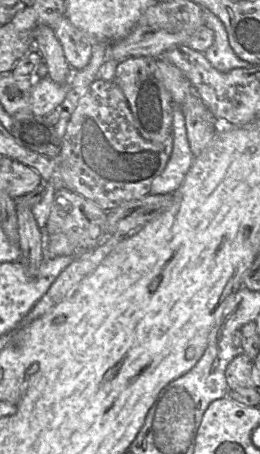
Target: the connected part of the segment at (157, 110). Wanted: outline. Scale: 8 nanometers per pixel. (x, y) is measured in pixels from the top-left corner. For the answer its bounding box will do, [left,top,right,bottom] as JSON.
[113,58,174,142]

